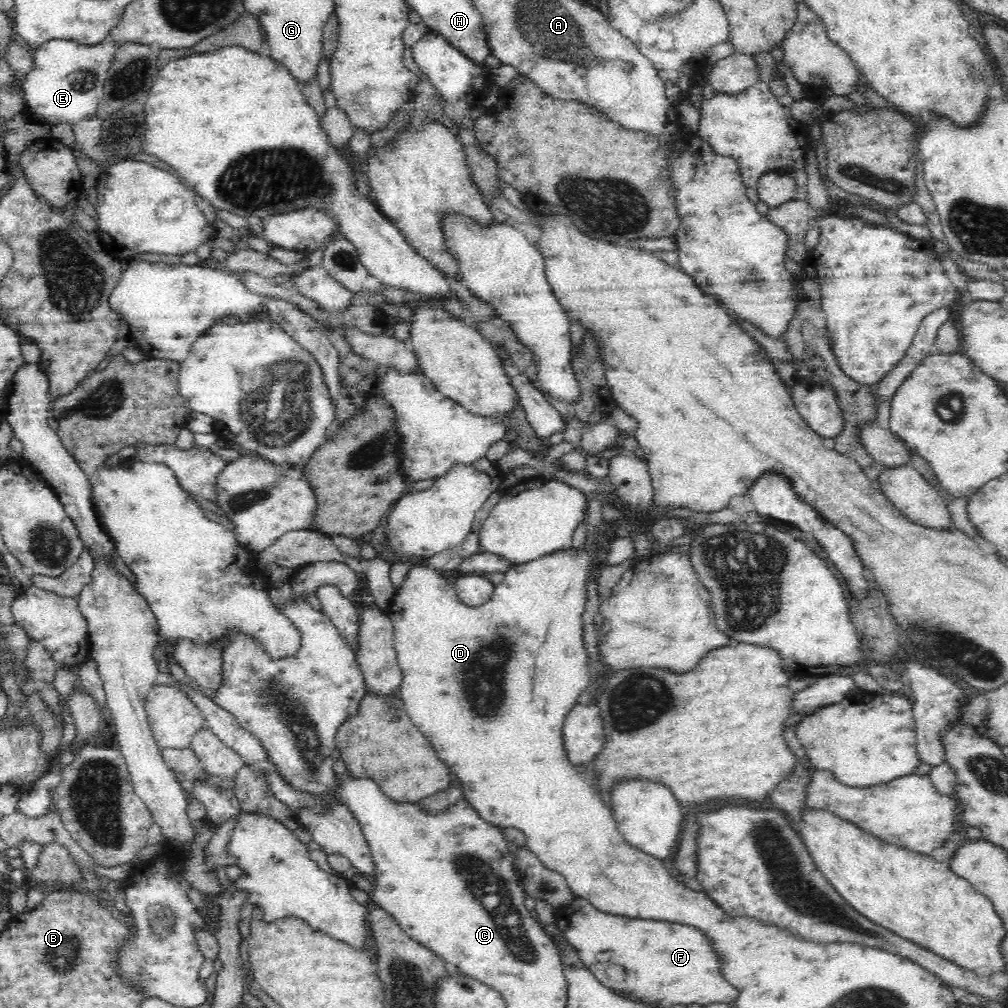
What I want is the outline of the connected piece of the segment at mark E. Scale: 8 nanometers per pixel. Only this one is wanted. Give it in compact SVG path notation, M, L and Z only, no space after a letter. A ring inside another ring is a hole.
M110 38L88 46L68 39L54 39L45 42L34 54L33 68L26 75L24 94L32 119L38 123L58 125L60 122L76 124L92 118L96 106L103 97L103 88L108 71L114 64L119 44Z

